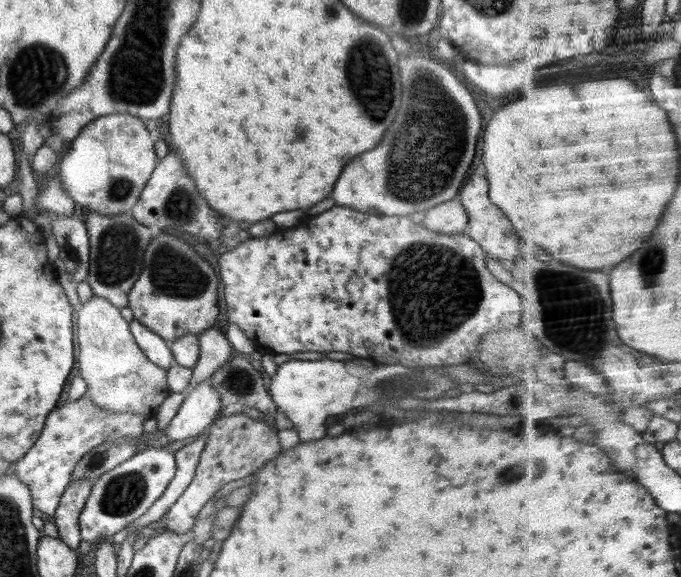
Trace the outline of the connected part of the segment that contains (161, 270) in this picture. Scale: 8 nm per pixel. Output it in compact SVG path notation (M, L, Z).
M155 231L150 240L150 246L146 248L143 256L142 273L134 283L134 288L131 288L128 293L128 308L132 310L134 319L146 325L146 328L161 336L168 343L186 334L202 334L216 322L220 310L218 306L219 277L212 268L184 240L170 236L170 234L158 236L158 231Z

